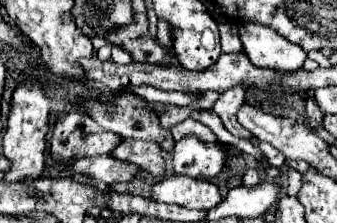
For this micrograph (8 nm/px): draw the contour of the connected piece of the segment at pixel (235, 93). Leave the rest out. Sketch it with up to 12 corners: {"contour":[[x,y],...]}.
{"contour":[[244,90],[222,92],[212,110],[222,118],[228,132],[240,138],[258,140],[236,122],[238,106],[244,102]]}

